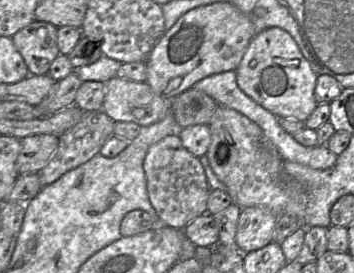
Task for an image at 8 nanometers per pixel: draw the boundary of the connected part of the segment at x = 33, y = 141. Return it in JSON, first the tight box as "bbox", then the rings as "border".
{"bbox":[17,134,59,175],"border":[[[37,134],[21,140],[21,149],[17,159],[19,175],[40,173],[54,155],[59,137],[52,134]]]}

